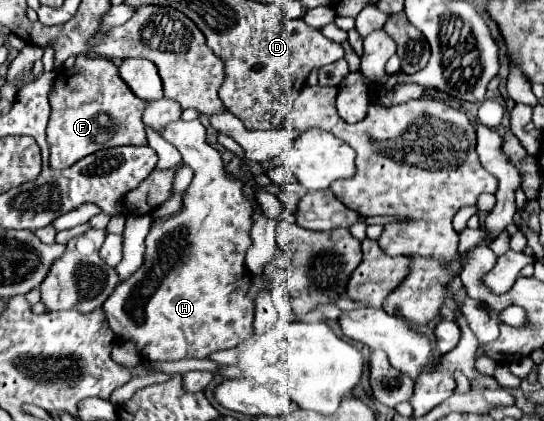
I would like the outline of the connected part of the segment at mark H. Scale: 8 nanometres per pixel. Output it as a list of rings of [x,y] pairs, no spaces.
[[[179,120],[179,122],[173,122],[171,126],[167,126],[167,130],[163,130],[163,138],[167,138],[171,144],[177,146],[177,150],[181,152],[183,156],[183,164],[187,164],[193,172],[195,172],[195,178],[193,182],[189,184],[189,188],[185,190],[185,196],[183,196],[183,206],[179,212],[171,214],[171,216],[163,216],[163,218],[157,218],[153,220],[151,224],[151,230],[145,238],[145,268],[139,268],[135,272],[135,276],[127,278],[127,282],[119,284],[115,288],[115,292],[105,300],[103,308],[105,308],[105,314],[107,314],[107,320],[109,320],[109,326],[111,330],[117,334],[119,340],[131,340],[137,344],[139,352],[143,358],[147,360],[183,360],[183,358],[207,358],[209,354],[217,352],[217,350],[223,350],[223,348],[233,348],[233,346],[239,346],[241,342],[245,342],[247,338],[253,336],[253,318],[255,318],[255,304],[253,300],[247,296],[247,290],[251,286],[251,274],[247,272],[245,268],[245,252],[247,248],[251,246],[251,226],[253,226],[253,214],[255,214],[255,208],[259,206],[259,202],[255,198],[249,198],[245,192],[243,192],[243,182],[235,176],[231,176],[227,170],[225,170],[225,164],[223,164],[223,158],[221,154],[213,148],[213,146],[207,146],[205,142],[205,128],[199,120],[191,120],[191,122],[185,122],[185,120]]]

